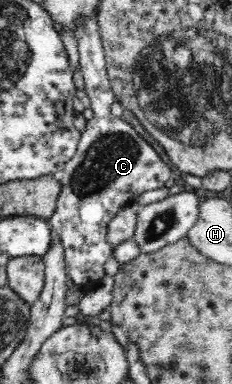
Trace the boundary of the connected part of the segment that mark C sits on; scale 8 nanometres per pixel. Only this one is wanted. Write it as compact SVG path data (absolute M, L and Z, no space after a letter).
M86 18L76 30L80 71L85 87L83 90L91 100L94 118L89 120L86 130L81 133L81 138L71 161L68 161L63 172L59 175L62 188L56 203L56 209L50 217L51 229L60 236L64 247L65 263L76 288L85 290L99 281L105 273L105 261L111 257L114 247L108 241L108 225L121 207L133 204L137 197L146 191L159 189L171 179L171 167L163 161L161 155L127 122L121 120L109 111L116 96L111 88L111 82L106 70L104 47L102 46L102 34L96 18Z

